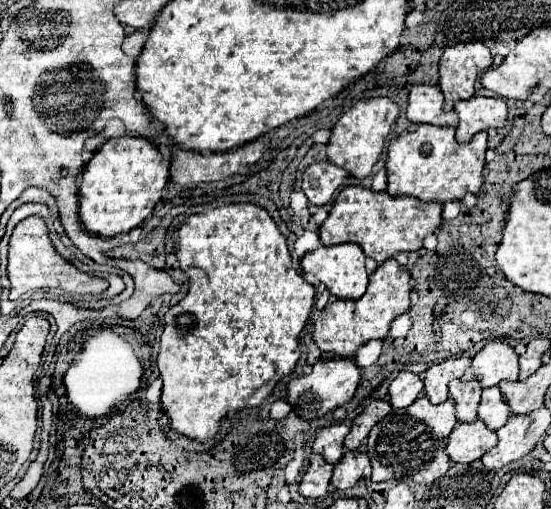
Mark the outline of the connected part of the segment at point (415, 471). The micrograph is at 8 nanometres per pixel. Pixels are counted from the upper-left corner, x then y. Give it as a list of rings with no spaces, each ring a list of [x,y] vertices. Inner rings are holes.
[[[421,393],[407,409],[391,411],[371,429],[367,437],[367,455],[373,467],[371,479],[407,479],[419,485],[429,485],[435,479],[443,477],[451,467],[451,459],[445,453],[445,441],[455,425],[455,401],[451,401],[451,397],[441,405],[433,405],[427,395]]]

